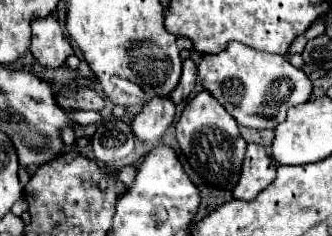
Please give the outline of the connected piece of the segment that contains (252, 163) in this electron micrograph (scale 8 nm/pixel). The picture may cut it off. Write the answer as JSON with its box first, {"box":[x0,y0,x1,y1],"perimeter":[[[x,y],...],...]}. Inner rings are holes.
{"box":[232,144,276,200],"perimeter":[[[248,144],[248,148],[246,148],[246,158],[244,158],[244,164],[242,164],[238,182],[236,182],[234,188],[232,188],[232,196],[238,198],[238,200],[254,200],[274,178],[276,178],[276,166],[274,166],[272,160],[266,156],[264,146]]]}

